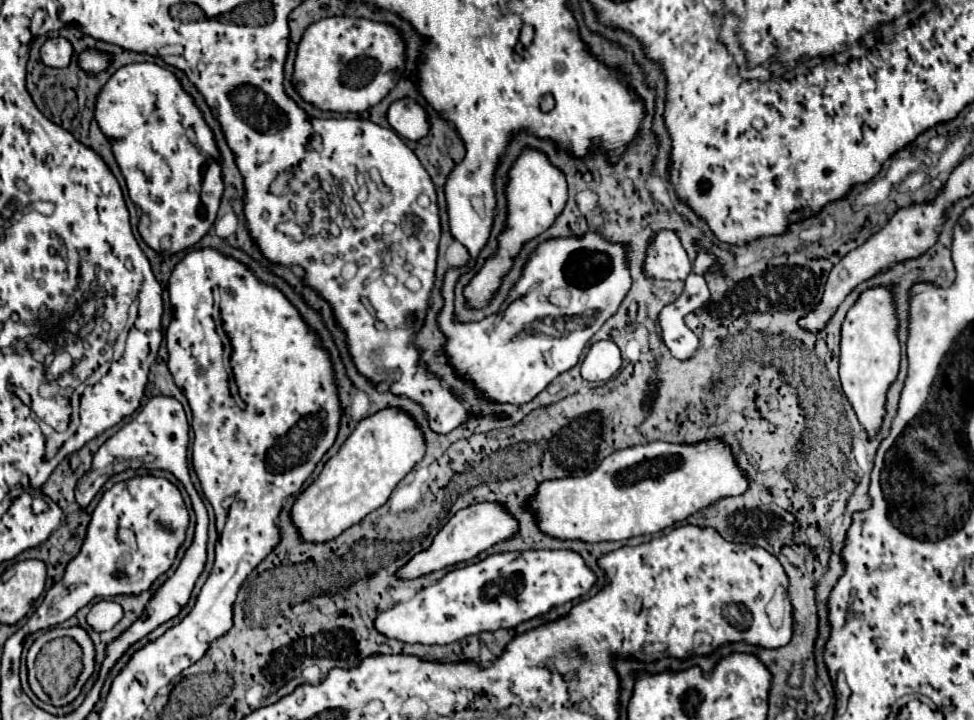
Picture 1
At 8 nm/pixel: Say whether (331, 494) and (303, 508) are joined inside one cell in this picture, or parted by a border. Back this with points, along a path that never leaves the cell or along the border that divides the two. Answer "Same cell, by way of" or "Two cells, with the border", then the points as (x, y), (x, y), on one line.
Same cell, by way of (319, 504)

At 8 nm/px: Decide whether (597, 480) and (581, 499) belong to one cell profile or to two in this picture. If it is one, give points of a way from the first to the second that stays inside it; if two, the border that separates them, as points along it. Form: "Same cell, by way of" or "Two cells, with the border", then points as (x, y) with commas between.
Same cell, by way of (590, 489)

